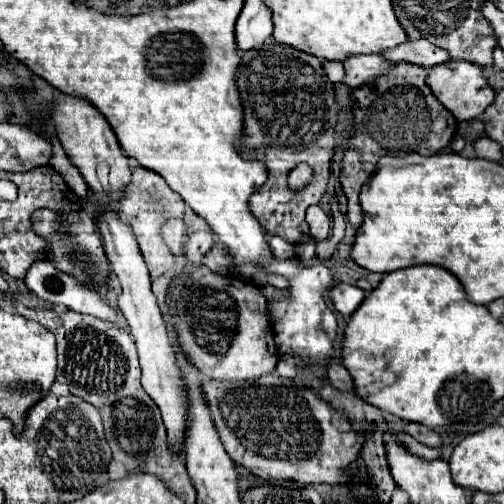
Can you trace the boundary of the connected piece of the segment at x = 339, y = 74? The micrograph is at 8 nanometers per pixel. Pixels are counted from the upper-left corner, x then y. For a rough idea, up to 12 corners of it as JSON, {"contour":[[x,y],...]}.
{"contour":[[325,62],[325,72],[333,82],[341,82],[345,68],[341,62]]}

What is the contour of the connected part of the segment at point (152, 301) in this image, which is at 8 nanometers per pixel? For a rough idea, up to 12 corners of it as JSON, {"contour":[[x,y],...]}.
{"contour":[[115,210],[97,228],[123,294],[141,384],[169,444],[183,450],[185,406],[173,344],[133,228]]}

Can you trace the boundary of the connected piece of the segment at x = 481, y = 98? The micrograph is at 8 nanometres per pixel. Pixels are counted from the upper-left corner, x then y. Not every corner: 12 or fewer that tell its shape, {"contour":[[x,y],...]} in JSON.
{"contour":[[451,60],[429,70],[429,88],[459,120],[495,100],[479,64]]}

